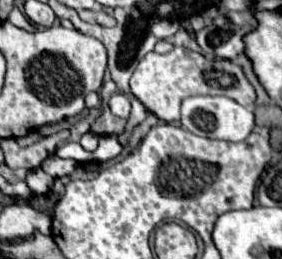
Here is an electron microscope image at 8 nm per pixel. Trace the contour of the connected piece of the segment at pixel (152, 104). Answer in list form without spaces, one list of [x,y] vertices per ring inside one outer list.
[[[173,47],[165,55],[159,55],[155,51],[147,53],[131,77],[131,91],[141,103],[145,103],[159,119],[167,123],[179,119],[181,101],[191,95],[225,95],[235,99],[241,105],[253,105],[255,101],[255,91],[237,65],[225,59],[217,61],[217,59],[205,57],[185,47]]]

